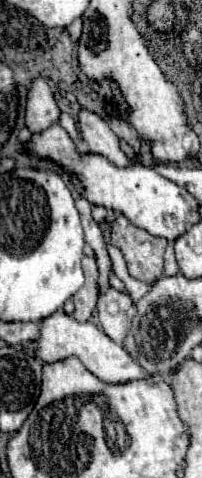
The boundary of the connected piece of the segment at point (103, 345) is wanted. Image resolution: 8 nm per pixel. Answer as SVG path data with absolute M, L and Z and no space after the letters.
M69 299L65 303L65 311L57 311L51 317L43 319L39 323L39 339L35 341L37 345L37 359L41 359L43 363L53 363L53 361L61 361L69 355L75 355L81 359L81 363L99 379L103 379L105 383L127 383L131 379L143 379L149 373L143 371L129 355L127 351L117 345L115 341L111 341L99 327L95 327L93 323L79 323L75 317L71 317L75 305Z

